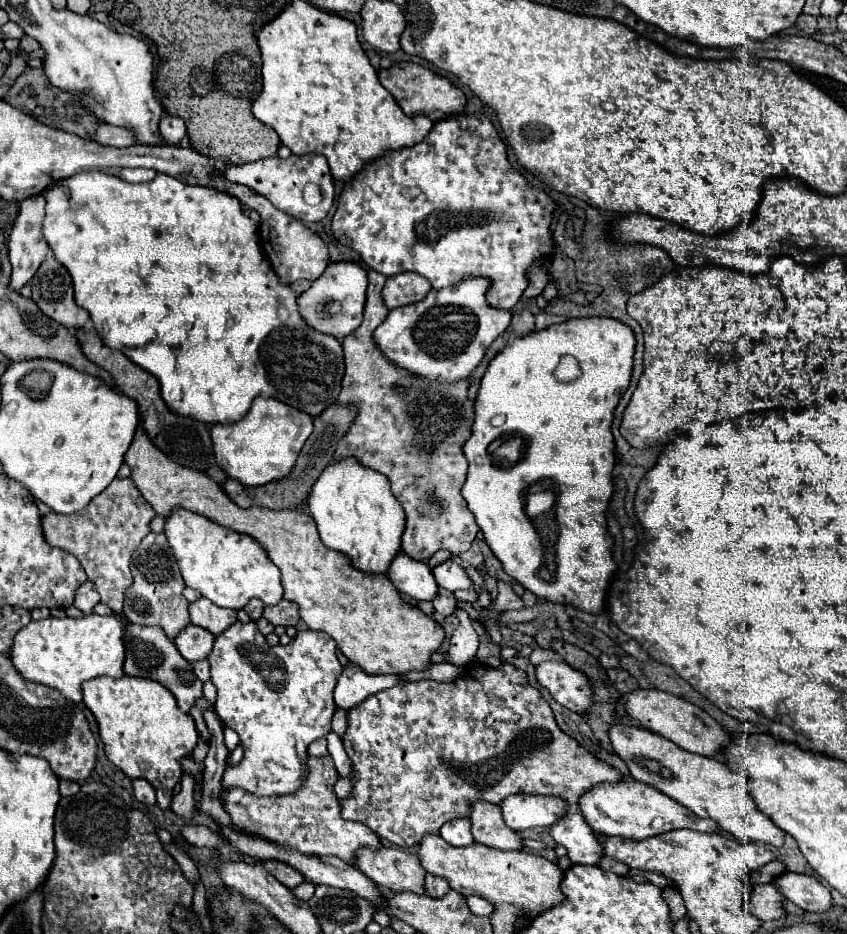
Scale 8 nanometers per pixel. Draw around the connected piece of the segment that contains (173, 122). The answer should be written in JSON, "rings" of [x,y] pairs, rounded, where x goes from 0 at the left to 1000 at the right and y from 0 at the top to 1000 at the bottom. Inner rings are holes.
{"rings":[[[195,122],[190,126],[188,137],[190,137],[190,143],[192,143],[197,154],[207,154],[209,156],[214,152],[214,148],[218,146],[218,131],[214,126],[209,126],[209,124]]]}

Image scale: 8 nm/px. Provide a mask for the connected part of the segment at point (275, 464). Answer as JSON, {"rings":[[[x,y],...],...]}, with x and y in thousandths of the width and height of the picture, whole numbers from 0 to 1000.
{"rings":[[[322,426],[299,428],[299,435],[289,448],[280,454],[251,454],[249,471],[256,499],[282,514],[287,520],[313,520],[325,514],[334,514],[344,507],[351,488],[370,463],[370,448],[344,435],[336,435]]]}

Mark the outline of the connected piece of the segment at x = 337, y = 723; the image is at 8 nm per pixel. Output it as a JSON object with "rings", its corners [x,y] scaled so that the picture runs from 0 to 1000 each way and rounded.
{"rings":[[[398,758],[396,764],[393,764],[393,784],[400,786],[400,788],[405,788],[407,779],[410,779],[410,762],[403,760],[403,758]]]}

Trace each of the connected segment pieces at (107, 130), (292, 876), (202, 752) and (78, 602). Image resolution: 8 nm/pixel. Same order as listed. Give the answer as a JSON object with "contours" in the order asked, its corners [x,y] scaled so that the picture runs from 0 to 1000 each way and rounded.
{"contours":[[[[119,133],[110,146],[110,150],[115,154],[122,156],[136,156],[136,158],[148,158],[152,154],[157,154],[157,141],[148,139],[148,137],[138,137],[131,133]]],[[[313,921],[313,931],[318,936],[322,936],[332,946],[336,946],[339,951],[348,951],[351,946],[358,944],[358,938],[355,934],[351,934],[348,929],[344,929],[341,925],[336,923],[327,923],[327,921]]],[[[235,788],[234,796],[227,805],[227,810],[230,813],[231,816],[235,816],[235,818],[240,818],[240,822],[241,822],[241,814],[246,803],[247,803],[247,796],[243,794],[237,788]]],[[[100,621],[93,630],[91,630],[91,634],[89,634],[89,649],[93,651],[93,653],[98,653],[100,657],[107,657],[110,655],[110,649],[117,645],[117,636],[115,636],[115,632],[110,630],[110,623],[107,621]]]]}

